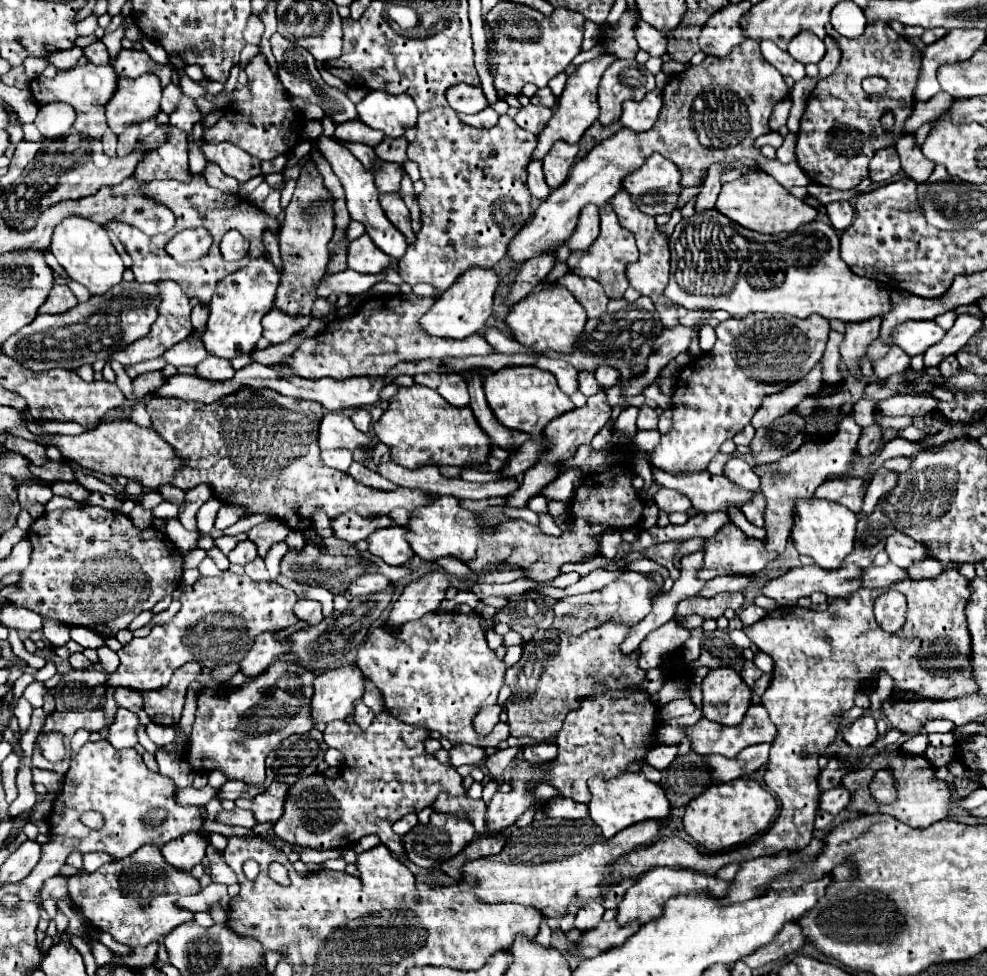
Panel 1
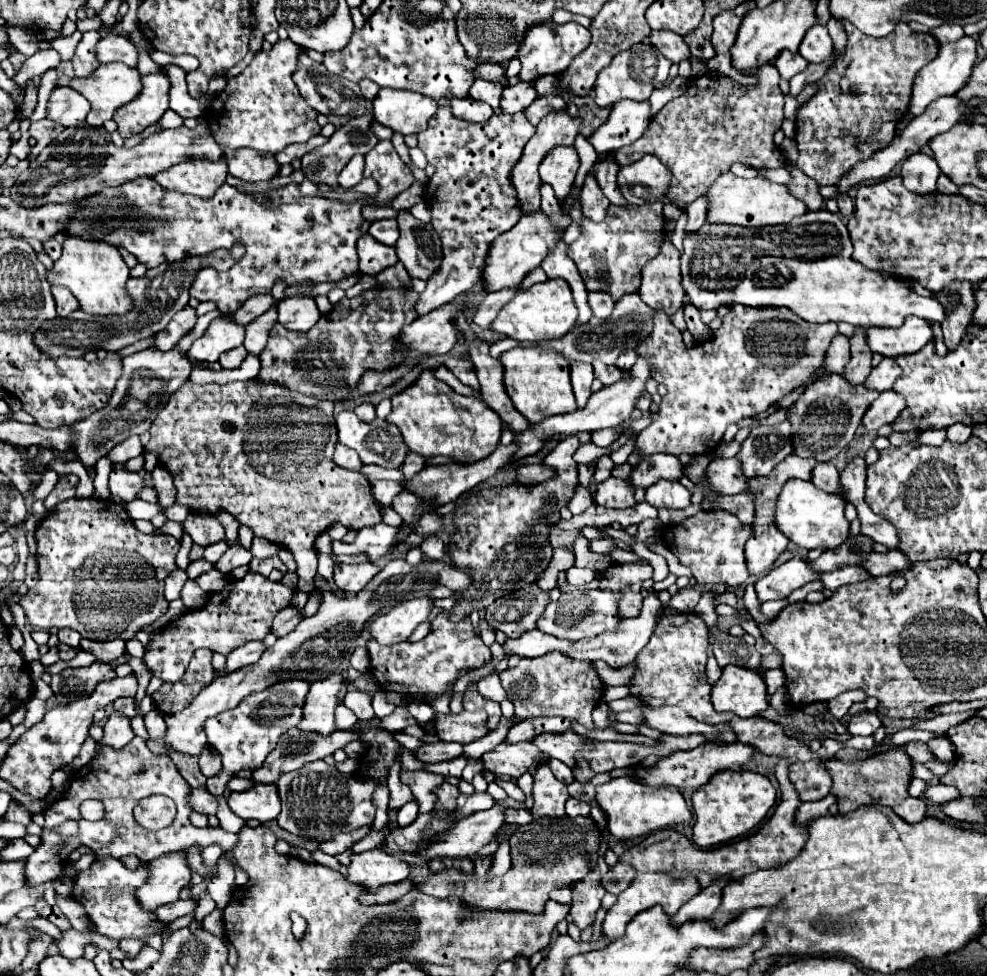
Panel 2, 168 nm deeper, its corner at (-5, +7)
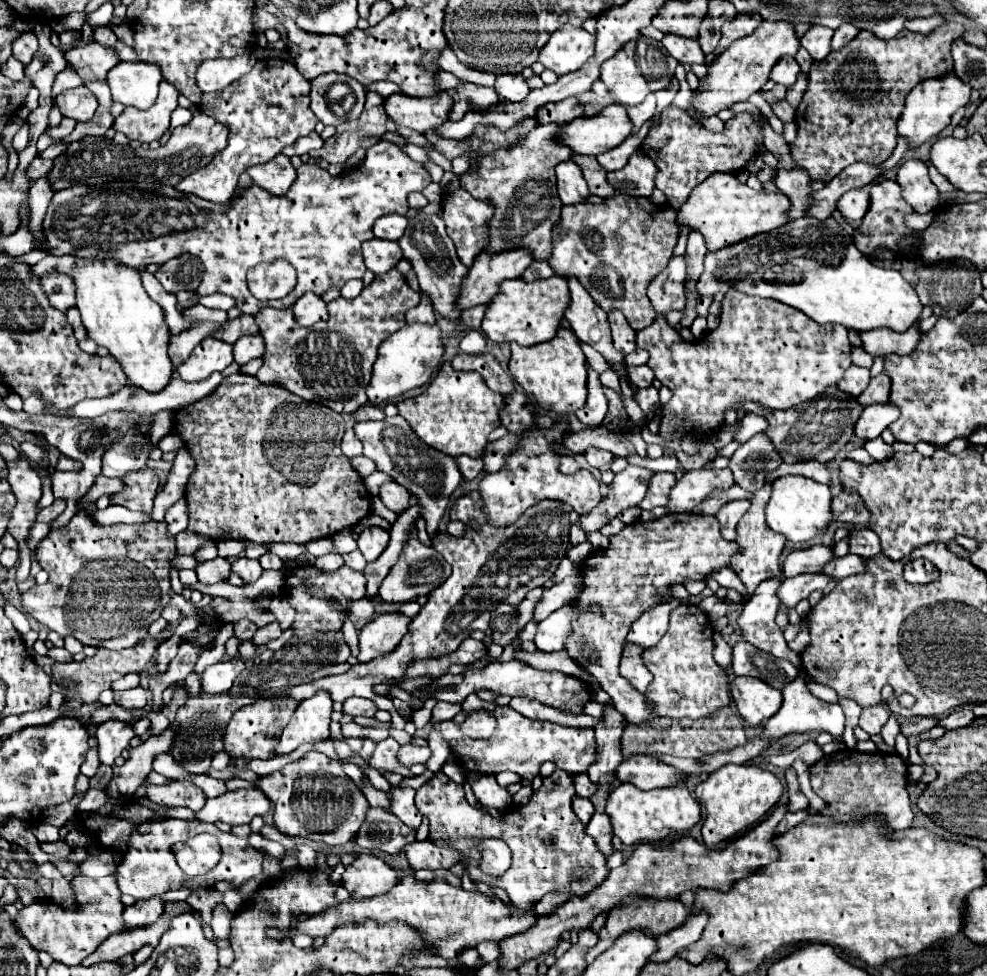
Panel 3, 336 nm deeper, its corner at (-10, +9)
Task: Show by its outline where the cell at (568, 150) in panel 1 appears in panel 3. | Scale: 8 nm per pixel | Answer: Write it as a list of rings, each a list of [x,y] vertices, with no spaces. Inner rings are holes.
[[[571,159],[557,165],[555,171],[557,171],[557,193],[563,205],[583,203],[591,195],[587,189],[587,183],[583,181],[581,169]]]

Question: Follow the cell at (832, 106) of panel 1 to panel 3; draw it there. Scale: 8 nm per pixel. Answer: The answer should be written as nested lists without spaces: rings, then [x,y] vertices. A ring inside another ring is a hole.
[[[947,19],[929,37],[911,31],[899,33],[891,41],[877,41],[873,33],[861,31],[845,49],[829,53],[825,61],[815,61],[809,71],[809,87],[797,107],[797,139],[789,143],[793,161],[807,171],[813,181],[829,183],[847,165],[857,161],[881,165],[897,145],[895,123],[903,111],[907,93],[919,81],[943,77],[953,71],[951,43],[959,39],[963,25]]]

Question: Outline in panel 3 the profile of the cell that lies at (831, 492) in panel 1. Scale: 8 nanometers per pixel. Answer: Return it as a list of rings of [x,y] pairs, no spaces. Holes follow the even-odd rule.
[[[805,461],[805,463],[793,463],[793,465],[787,465],[783,463],[777,471],[772,471],[765,475],[765,484],[772,484],[777,477],[785,475],[803,475],[803,477],[809,477],[817,483],[829,483],[829,471],[825,465],[821,463],[815,463],[815,461]]]

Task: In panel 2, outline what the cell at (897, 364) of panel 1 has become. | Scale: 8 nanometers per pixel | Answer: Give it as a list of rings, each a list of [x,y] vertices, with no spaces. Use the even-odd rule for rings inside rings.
[[[884,357],[882,363],[872,369],[872,373],[868,375],[868,379],[866,379],[864,385],[866,385],[868,389],[888,391],[888,389],[892,389],[894,381],[898,379],[900,371],[902,371],[902,369],[898,367],[898,363],[896,363],[894,359],[886,359],[886,357]]]

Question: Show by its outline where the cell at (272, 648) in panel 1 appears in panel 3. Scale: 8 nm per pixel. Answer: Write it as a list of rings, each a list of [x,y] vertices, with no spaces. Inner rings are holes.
[[[229,661],[229,663],[215,663],[203,671],[201,689],[205,693],[217,695],[227,693],[235,681],[235,677],[243,671],[243,661]]]

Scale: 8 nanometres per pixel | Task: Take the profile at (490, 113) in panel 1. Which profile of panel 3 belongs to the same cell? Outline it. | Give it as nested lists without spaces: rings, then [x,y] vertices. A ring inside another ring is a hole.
[[[459,83],[455,89],[449,89],[453,97],[451,121],[459,121],[467,111],[473,109],[487,109],[497,103],[497,93],[493,87],[481,87],[473,83]]]

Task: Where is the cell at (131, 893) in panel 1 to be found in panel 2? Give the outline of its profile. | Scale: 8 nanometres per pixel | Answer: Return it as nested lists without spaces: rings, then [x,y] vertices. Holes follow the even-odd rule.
[[[96,859],[90,869],[80,871],[73,885],[73,897],[86,905],[86,913],[94,923],[96,931],[108,935],[110,939],[144,939],[160,933],[166,925],[156,917],[154,911],[146,911],[138,907],[138,899],[134,899],[134,891],[146,883],[148,865],[142,863],[138,869],[128,869],[120,859]]]

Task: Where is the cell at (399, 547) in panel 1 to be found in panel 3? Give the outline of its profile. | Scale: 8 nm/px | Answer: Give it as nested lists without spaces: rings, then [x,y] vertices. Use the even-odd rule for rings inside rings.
[[[367,527],[361,531],[357,539],[357,549],[363,553],[365,561],[375,561],[379,553],[383,553],[383,549],[387,547],[387,541],[389,541],[387,531],[383,531],[381,527]]]

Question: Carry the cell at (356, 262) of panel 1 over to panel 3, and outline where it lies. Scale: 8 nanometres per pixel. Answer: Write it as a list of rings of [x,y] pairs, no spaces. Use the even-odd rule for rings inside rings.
[[[371,239],[371,241],[363,243],[363,261],[365,261],[365,267],[369,271],[373,271],[375,275],[387,273],[401,259],[403,259],[403,251],[401,251],[399,243],[395,243],[395,241]]]

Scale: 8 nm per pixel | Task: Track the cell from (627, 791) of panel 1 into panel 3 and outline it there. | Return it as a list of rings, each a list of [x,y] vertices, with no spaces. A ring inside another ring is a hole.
[[[623,783],[609,795],[605,811],[611,819],[613,835],[617,835],[623,845],[637,845],[643,841],[661,841],[671,835],[683,835],[683,831],[689,831],[695,823],[701,821],[701,805],[691,797],[685,785],[639,791],[637,787]]]

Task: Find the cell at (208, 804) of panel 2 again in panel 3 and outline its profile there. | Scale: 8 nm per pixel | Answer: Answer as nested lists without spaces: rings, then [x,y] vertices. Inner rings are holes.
[[[171,781],[167,785],[147,785],[147,797],[165,807],[189,807],[199,811],[205,805],[203,791],[191,781]]]

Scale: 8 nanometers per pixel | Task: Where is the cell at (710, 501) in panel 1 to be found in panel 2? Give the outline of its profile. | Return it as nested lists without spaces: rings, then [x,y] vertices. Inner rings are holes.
[[[654,453],[644,457],[640,461],[630,477],[630,483],[634,487],[650,487],[662,479],[670,481],[680,481],[684,475],[684,465],[680,463],[678,457],[668,455],[668,453]]]

